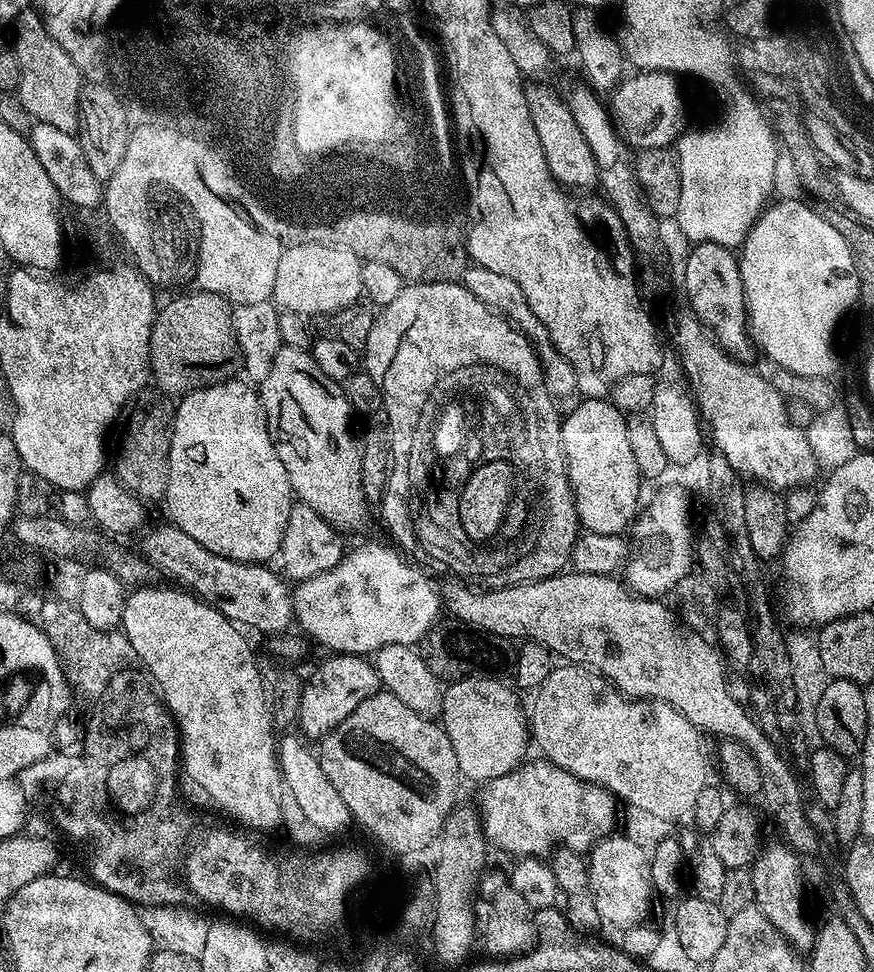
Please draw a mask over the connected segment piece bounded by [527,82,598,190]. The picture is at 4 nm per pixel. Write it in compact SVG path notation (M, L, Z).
M536 82L533 88L527 89L530 118L534 122L534 130L538 130L538 142L542 146L542 154L546 158L548 173L556 179L557 184L568 190L592 190L598 184L594 155L591 154L592 145L583 138L582 131L574 122L574 117L568 109L567 103L560 100L548 88Z

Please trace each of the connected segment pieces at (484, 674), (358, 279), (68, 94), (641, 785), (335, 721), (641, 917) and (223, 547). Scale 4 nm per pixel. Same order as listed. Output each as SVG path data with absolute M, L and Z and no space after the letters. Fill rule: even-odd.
M451 622L437 623L428 631L422 641L422 655L426 666L441 681L464 680L467 676L481 678L504 678L515 669L517 661L517 645L506 636L493 632L484 632L481 628L471 628L469 624Z
M296 248L296 251L288 252L288 255L282 253L272 300L283 311L296 312L305 318L323 317L325 314L351 309L359 301L356 299L361 299L364 291L361 267L360 256L349 256L346 252L336 252L336 249Z
M35 10L21 12L14 25L14 36L15 32L14 51L20 67L18 95L22 106L30 110L33 121L73 134L79 133L82 70L74 62L74 58L70 58L70 54L66 54L66 50L62 50L62 46L54 42L39 12Z
M571 662L561 663L554 667L552 673L546 678L540 688L535 689L534 696L536 701L533 702L532 708L530 704L530 736L536 744L541 748L543 759L550 764L557 764L562 768L574 774L578 778L582 778L591 784L602 786L606 791L611 792L617 801L629 804L632 808L637 808L640 812L649 812L652 816L657 816L660 820L680 820L684 815L691 813L695 809L698 802L698 794L702 794L704 788L709 787L708 780L708 748L704 745L705 733L701 729L694 726L694 722L690 722L690 718L686 718L678 710L674 710L662 700L633 700L619 692L617 688L613 688L599 672L585 668Z
M332 654L327 658L329 660L322 661L320 669L312 677L307 677L302 694L298 728L312 742L334 731L342 721L350 718L350 714L354 714L354 710L358 710L362 702L382 688L376 665L371 659L351 654Z
M619 834L608 836L591 849L587 857L590 886L594 890L598 914L602 914L607 923L625 929L643 924L649 919L648 911L652 908L654 897L649 859L646 848L644 852L638 841Z
M240 378L223 380L220 384L211 384L209 388L199 388L193 392L183 393L174 409L177 410L180 417L176 422L172 422L172 437L175 439L172 450L172 483L167 486L167 492L163 499L163 503L168 504L167 519L186 534L190 534L190 538L194 538L194 542L199 542L201 546L206 546L206 550L210 550L222 558L230 558L243 564L264 564L271 556L273 559L279 553L280 543L286 534L286 522L290 518L294 493L288 481L286 466L282 466L282 458L278 456L278 450L272 441L259 391L251 383Z

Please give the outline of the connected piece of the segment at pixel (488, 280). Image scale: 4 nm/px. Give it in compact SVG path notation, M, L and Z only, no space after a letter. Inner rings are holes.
M468 266L462 277L462 283L470 290L470 294L474 294L474 298L486 302L486 306L493 308L505 320L515 324L530 337L536 354L540 358L542 384L548 388L557 411L560 414L567 414L577 408L582 399L578 388L578 374L574 374L574 366L570 366L568 359L552 345L552 339L548 337L546 326L542 326L534 310L530 310L530 302L526 300L526 294L522 294L522 286L518 286L518 282L514 282L511 278L506 278L506 274L497 274L494 270L475 266Z

